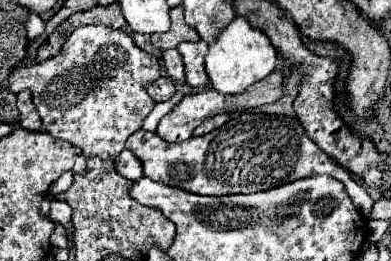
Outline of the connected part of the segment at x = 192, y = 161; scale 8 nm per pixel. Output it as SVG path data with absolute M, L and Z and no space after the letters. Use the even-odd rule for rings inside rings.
M243 113L233 117L225 127L211 131L203 137L193 137L183 143L165 143L159 135L139 129L127 139L131 149L143 163L143 173L165 185L173 185L197 195L227 195L227 193L259 193L313 175L331 175L339 179L353 205L367 219L373 209L369 193L357 185L349 173L339 167L317 143L313 143L299 119L265 113Z

